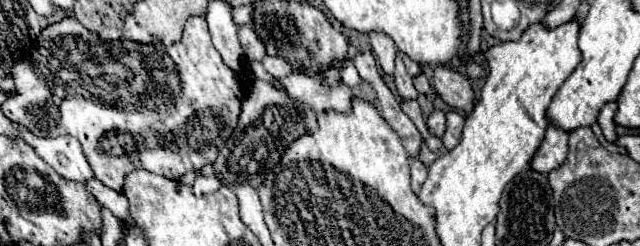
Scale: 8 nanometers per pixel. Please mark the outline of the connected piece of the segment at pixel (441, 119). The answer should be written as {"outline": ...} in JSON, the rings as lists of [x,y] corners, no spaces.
{"outline":[[[434,110],[434,112],[426,118],[426,124],[428,124],[430,134],[442,138],[444,128],[446,128],[446,116],[444,116],[444,112],[442,112],[442,110]]]}

